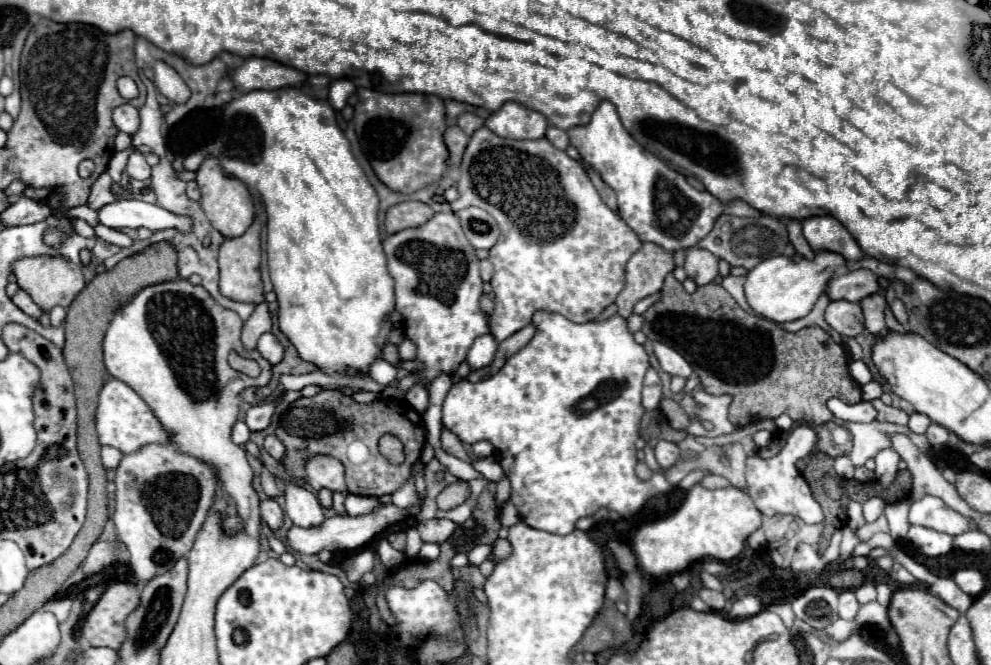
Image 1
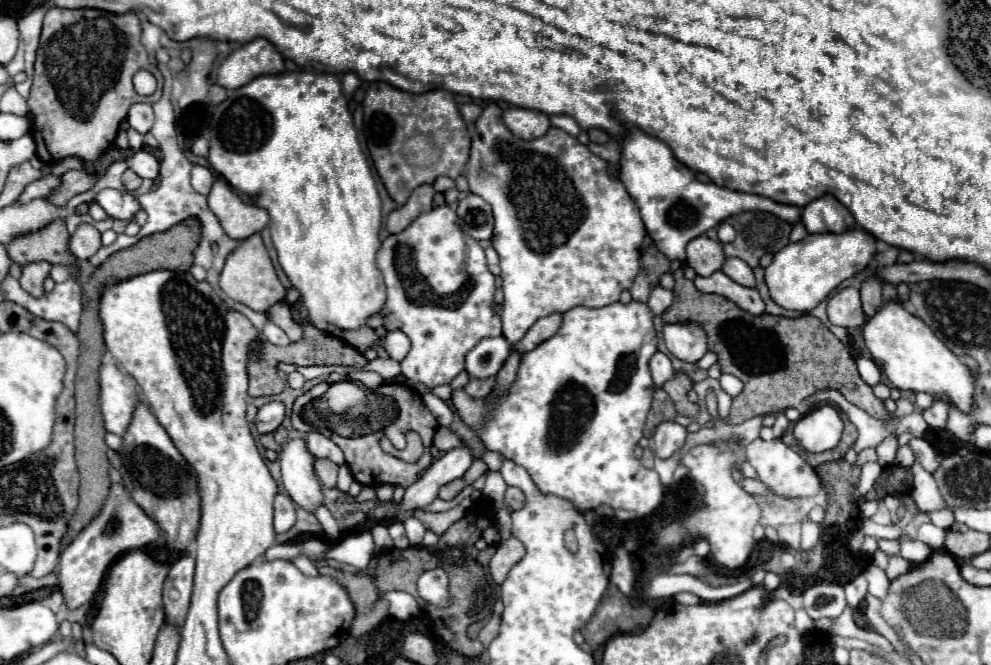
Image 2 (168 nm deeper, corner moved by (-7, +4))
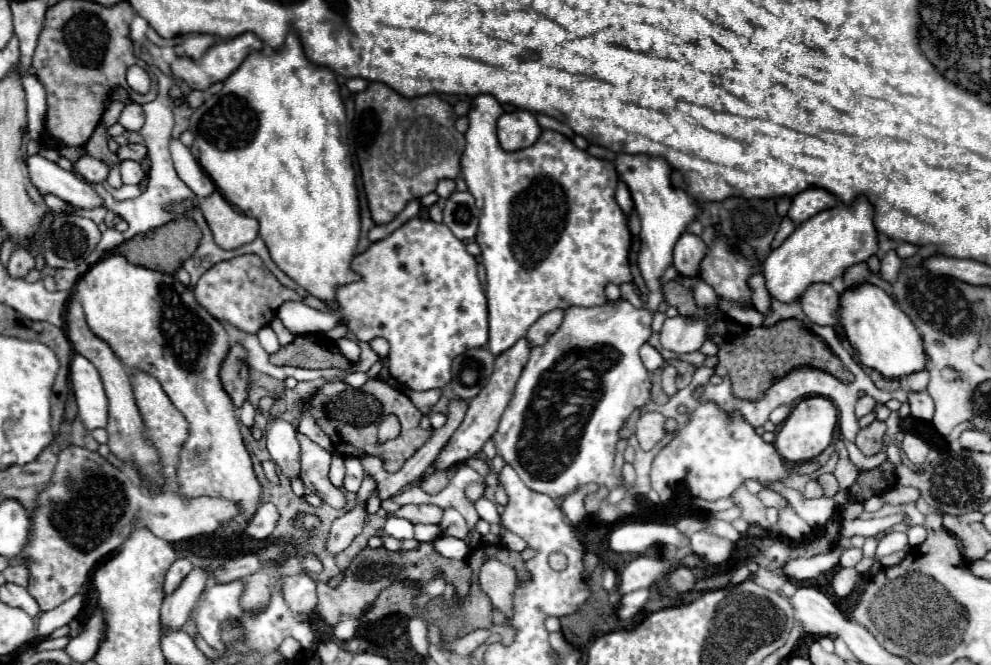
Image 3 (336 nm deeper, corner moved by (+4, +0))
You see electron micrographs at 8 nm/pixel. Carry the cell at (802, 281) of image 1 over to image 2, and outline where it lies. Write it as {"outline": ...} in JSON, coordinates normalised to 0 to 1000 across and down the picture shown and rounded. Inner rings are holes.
{"outline":[[[866,340],[856,343],[848,352],[815,352],[811,361],[791,370],[773,403],[773,427],[777,433],[777,445],[785,460],[813,472],[852,421],[860,418],[864,409],[870,409],[878,397],[882,379],[884,358]]]}

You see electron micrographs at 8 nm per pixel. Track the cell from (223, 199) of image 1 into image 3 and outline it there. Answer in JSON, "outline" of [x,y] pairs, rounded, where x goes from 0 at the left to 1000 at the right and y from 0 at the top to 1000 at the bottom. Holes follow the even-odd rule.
{"outline":[[[219,286],[201,304],[201,313],[215,349],[217,364],[225,376],[237,376],[249,364],[255,364],[261,346],[261,334],[239,319]]]}

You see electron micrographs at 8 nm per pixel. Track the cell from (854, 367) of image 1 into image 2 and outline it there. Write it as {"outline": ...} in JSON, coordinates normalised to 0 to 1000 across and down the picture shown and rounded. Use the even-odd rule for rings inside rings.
{"outline":[[[868,535],[866,538],[866,556],[868,556],[868,565],[872,568],[872,574],[876,580],[884,580],[888,574],[888,556],[886,556],[886,550],[878,538]]]}

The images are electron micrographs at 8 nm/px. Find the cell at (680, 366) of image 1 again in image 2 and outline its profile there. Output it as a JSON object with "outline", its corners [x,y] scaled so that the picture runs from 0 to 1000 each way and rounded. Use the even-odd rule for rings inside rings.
{"outline":[[[682,484],[670,490],[670,514],[672,523],[686,541],[704,544],[712,529],[712,499],[702,484]]]}

